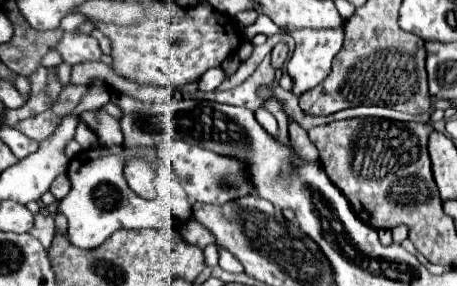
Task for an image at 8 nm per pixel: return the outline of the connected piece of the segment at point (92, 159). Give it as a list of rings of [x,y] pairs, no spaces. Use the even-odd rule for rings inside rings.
[[[98,146],[82,150],[70,160],[68,176],[72,190],[60,200],[60,212],[68,218],[68,238],[78,248],[98,248],[108,236],[122,228],[172,228],[174,220],[168,206],[162,200],[144,200],[136,196],[124,178],[120,178],[120,160],[132,156],[152,158],[154,148],[128,148],[128,146]],[[138,198],[138,200],[132,200]]]

